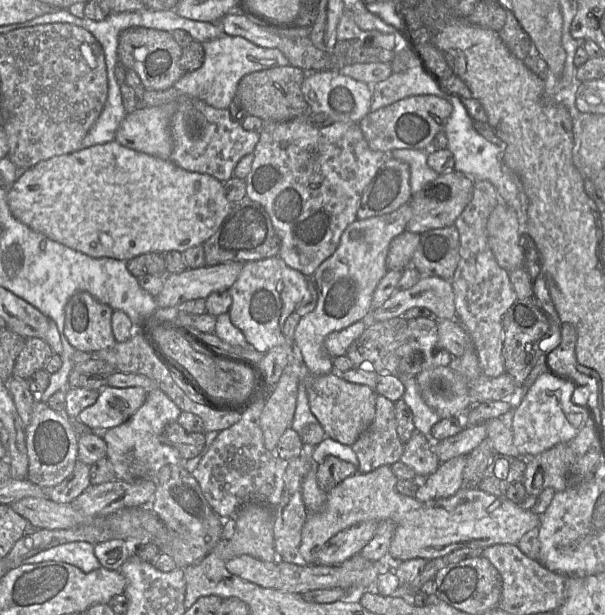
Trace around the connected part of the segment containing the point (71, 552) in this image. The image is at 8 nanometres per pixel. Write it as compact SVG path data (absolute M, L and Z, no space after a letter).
M85 541L68 542L43 550L24 563L40 563L45 561L61 561L76 566L89 573L102 565L94 553L94 544Z

